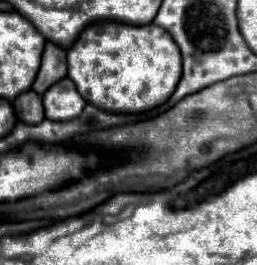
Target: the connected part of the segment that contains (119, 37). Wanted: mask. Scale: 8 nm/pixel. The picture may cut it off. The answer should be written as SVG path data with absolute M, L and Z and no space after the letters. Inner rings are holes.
M100 21L98 25L90 25L82 37L68 51L68 77L74 81L78 93L86 103L96 105L108 113L144 113L150 111L170 99L182 75L182 57L174 39L158 25L150 23L142 29L134 29L132 25L118 25L112 21Z

